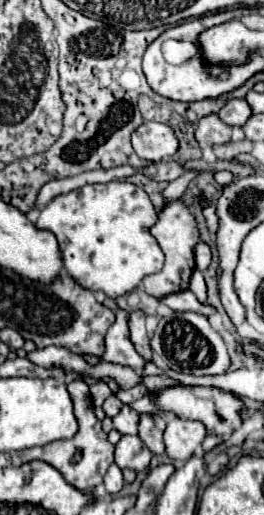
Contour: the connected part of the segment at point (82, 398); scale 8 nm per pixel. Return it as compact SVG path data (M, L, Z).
M74 379L68 383L68 391L70 397L74 401L74 415L78 419L78 433L72 439L64 439L64 441L54 441L42 447L33 447L26 449L18 455L21 455L23 461L27 463L32 460L41 460L50 463L54 469L58 469L62 473L62 477L76 487L78 491L94 491L94 487L98 487L102 483L102 477L106 475L108 467L114 463L114 445L108 441L108 435L102 431L102 423L100 419L94 415L94 407L92 401L88 397L88 385L82 379Z

